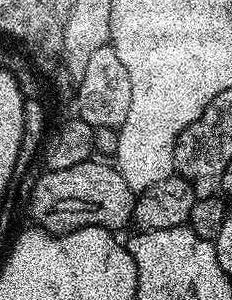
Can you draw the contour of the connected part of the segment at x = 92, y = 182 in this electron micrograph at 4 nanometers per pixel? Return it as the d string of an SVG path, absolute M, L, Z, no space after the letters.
M91 161L72 165L72 169L47 170L34 183L30 191L30 215L43 231L55 235L66 235L70 231L79 231L82 227L102 227L105 231L118 233L121 227L130 227L136 210L136 192L128 189L128 181L119 173L117 166L106 161Z

